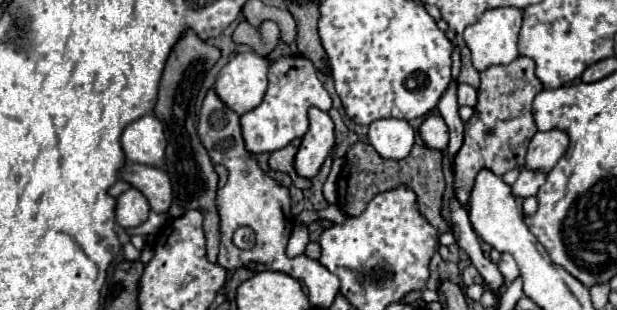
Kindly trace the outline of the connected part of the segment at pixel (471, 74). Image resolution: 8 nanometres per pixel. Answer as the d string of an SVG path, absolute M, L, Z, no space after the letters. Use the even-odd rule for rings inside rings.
M464 46L464 48L460 50L460 54L462 54L462 70L460 70L458 82L464 82L464 84L470 84L470 86L478 88L478 86L480 86L480 74L478 74L478 70L472 66L472 62L470 62L470 50Z

